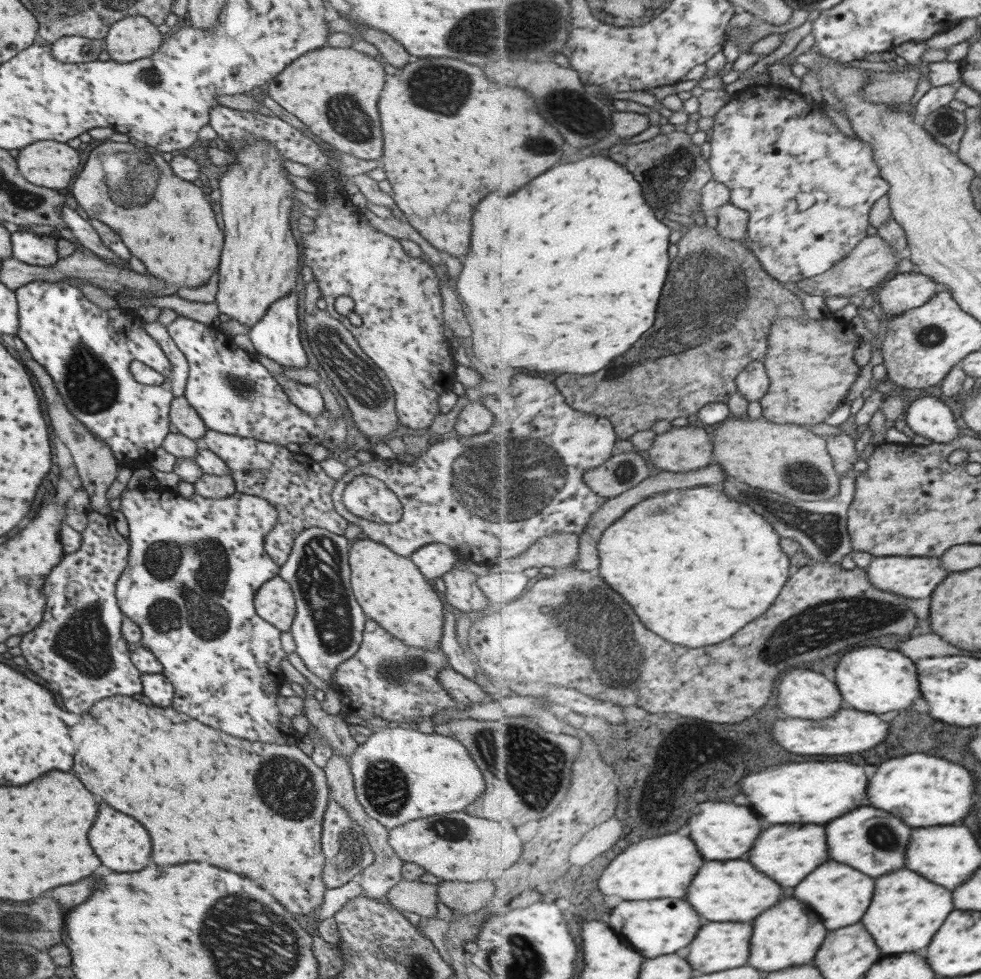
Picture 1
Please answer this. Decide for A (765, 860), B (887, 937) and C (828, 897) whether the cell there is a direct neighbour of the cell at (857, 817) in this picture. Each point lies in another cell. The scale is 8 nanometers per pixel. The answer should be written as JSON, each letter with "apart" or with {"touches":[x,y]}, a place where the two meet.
{"A":{"touches":[827,841]},"B":{"touches":[890,873]},"C":{"touches":[853,867]}}

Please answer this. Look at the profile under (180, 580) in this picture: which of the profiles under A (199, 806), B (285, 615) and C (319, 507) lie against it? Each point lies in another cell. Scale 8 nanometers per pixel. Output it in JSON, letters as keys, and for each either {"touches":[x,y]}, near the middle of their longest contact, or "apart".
{"A":{"touches":[227,733]},"B":{"touches":[256,612]},"C":{"touches":[270,527]}}

